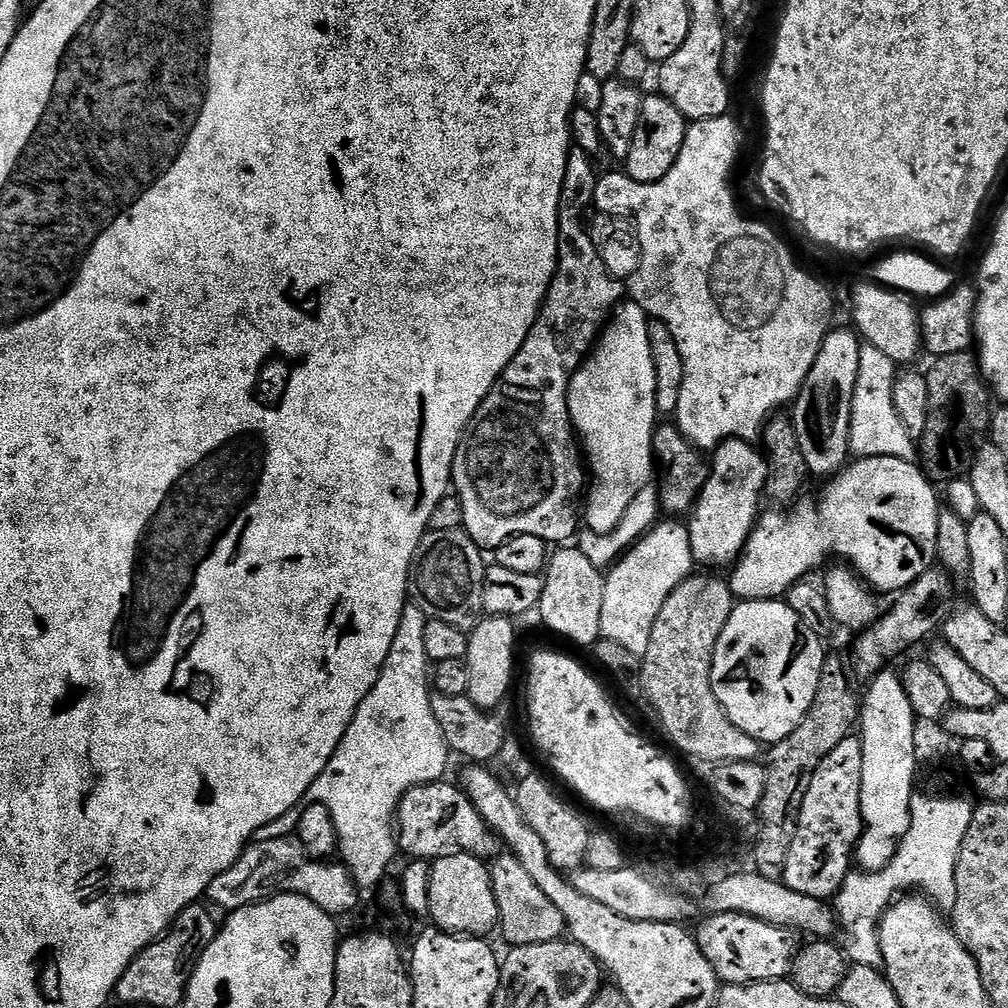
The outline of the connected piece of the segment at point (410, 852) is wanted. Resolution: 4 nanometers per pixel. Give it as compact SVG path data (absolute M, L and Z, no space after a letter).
M447 779L436 780L432 784L420 784L412 788L400 800L396 808L395 827L398 829L398 848L412 860L428 860L437 856L443 856L449 852L468 852L472 856L488 858L493 855L492 840L494 833L488 827L488 823L478 814L474 802L464 792L464 789L455 783L448 784Z

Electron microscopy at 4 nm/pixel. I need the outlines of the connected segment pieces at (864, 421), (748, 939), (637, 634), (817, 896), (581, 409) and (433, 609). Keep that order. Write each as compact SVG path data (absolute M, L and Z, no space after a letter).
M865 343L860 349L860 369L858 386L854 390L852 407L852 425L848 443L857 457L889 456L915 461L918 456L918 444L911 434L902 426L898 410L894 410L894 378L898 368L882 350Z
M718 912L709 915L708 920L704 920L700 924L700 929L695 929L696 944L702 950L702 954L706 954L706 962L710 962L710 966L714 970L717 981L724 984L753 984L759 980L783 980L789 974L788 966L792 962L792 976L790 975L790 983L798 990L802 990L802 994L810 994L821 998L832 998L837 995L838 989L844 983L844 977L849 971L850 964L846 959L845 953L842 951L839 943L831 944L833 941L828 938L816 938L808 944L796 957L792 960L792 955L796 952L796 940L791 931L786 928L780 928L777 924L767 924L758 918L750 918L742 914L734 914L733 912Z
M659 521L626 551L607 573L604 582L601 635L622 644L642 658L649 645L650 630L666 598L695 567L687 525Z
M849 734L835 746L834 750L822 758L821 764L814 771L809 789L802 801L800 816L797 819L796 833L786 854L783 881L790 890L806 894L815 900L827 901L835 897L836 891L848 877L854 864L854 849L863 832L862 822L862 740L859 735Z
M621 303L605 323L584 363L568 381L568 413L590 469L582 520L591 532L614 530L638 490L654 476L652 435L658 427L658 413L649 319L642 306Z
M463 527L454 530L429 530L418 542L418 550L408 571L409 597L433 620L450 622L471 630L480 623L484 589L485 553L472 541Z

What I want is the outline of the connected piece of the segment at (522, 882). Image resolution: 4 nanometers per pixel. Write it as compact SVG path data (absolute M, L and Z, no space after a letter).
M502 852L502 855L498 856L499 854L491 861L489 872L499 910L498 930L502 932L507 945L515 947L561 939L565 935L566 926L558 906L535 885L516 856L509 852Z

